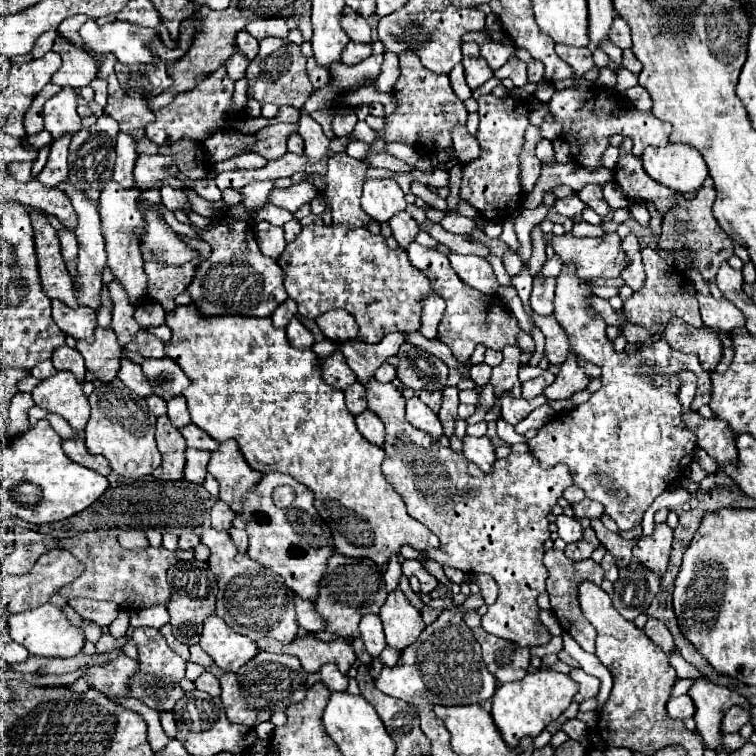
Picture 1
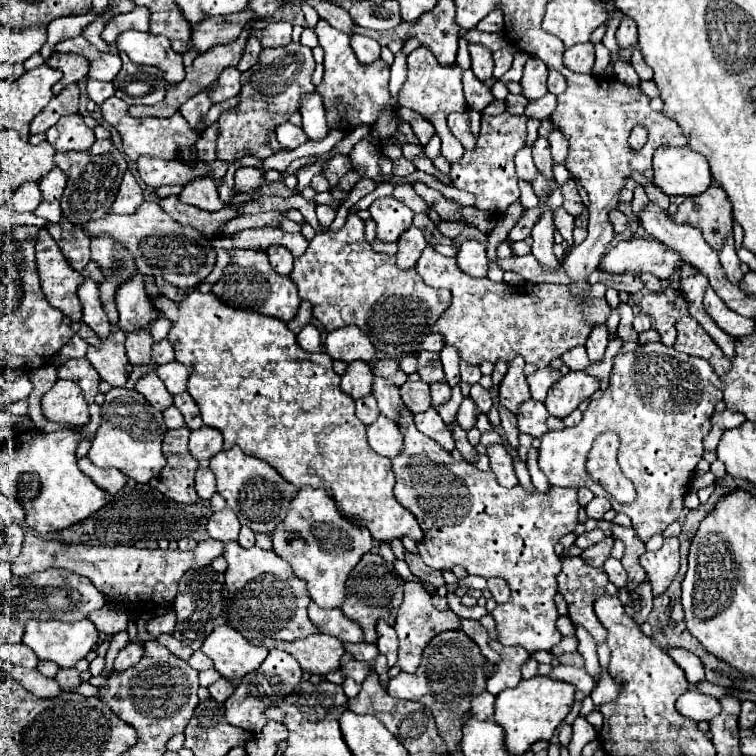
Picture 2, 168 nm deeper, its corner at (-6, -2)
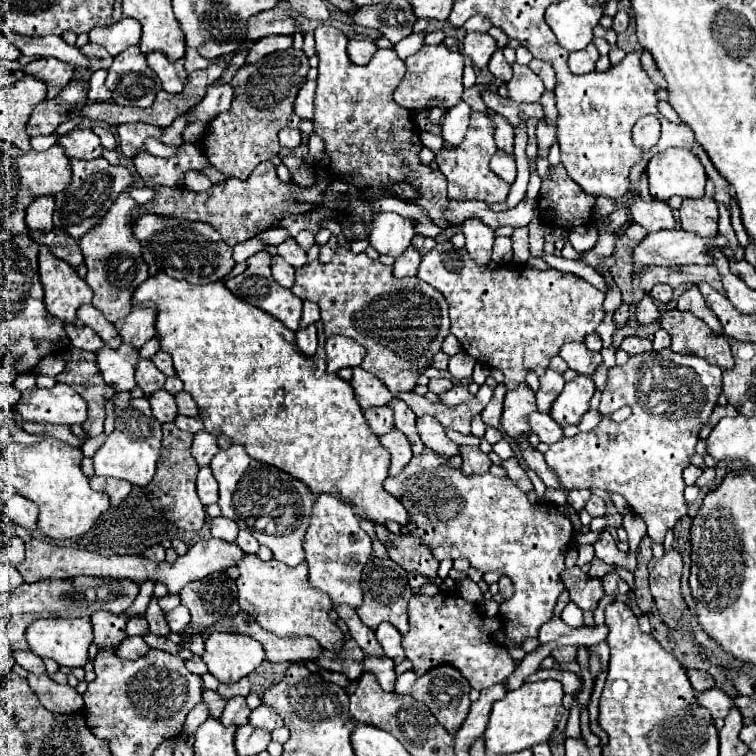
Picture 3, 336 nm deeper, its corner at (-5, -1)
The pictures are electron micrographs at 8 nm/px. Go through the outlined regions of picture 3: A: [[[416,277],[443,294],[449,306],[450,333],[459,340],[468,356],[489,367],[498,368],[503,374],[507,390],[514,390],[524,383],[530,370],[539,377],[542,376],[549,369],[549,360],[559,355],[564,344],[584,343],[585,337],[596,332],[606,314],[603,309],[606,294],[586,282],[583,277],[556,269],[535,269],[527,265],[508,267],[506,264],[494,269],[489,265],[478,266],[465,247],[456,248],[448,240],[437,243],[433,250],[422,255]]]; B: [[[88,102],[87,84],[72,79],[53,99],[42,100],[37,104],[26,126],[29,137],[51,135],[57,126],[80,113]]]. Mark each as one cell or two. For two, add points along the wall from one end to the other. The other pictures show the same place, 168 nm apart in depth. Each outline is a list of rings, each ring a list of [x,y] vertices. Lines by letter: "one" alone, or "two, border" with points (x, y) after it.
A: one
B: one

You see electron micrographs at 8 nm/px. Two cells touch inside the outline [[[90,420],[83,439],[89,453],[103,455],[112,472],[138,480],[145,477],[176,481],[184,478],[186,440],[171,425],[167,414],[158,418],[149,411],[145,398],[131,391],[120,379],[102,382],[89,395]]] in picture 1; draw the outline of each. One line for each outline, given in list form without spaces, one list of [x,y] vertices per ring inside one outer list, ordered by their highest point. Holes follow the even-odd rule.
[[[120,379],[102,382],[89,395],[90,420],[85,427],[83,439],[89,453],[103,455],[112,472],[118,476],[138,480],[152,477],[161,464],[161,453],[155,443],[157,417],[149,411],[145,398],[131,391]]]
[[[167,414],[156,420],[155,443],[161,453],[161,464],[152,477],[176,481],[184,478],[186,440],[180,431],[171,425]]]

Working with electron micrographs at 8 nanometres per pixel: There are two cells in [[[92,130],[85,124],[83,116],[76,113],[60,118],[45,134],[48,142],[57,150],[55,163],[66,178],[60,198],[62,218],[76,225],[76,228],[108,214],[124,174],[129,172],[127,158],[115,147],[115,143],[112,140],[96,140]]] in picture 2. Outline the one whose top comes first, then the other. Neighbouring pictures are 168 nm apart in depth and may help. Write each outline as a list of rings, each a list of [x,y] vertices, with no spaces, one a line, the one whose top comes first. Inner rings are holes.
[[[69,114],[60,118],[46,131],[46,138],[57,151],[88,151],[96,142],[93,129],[88,127],[81,114]]]
[[[97,140],[88,151],[55,153],[56,166],[64,172],[66,178],[65,189],[60,198],[62,218],[69,224],[76,225],[76,228],[108,214],[116,200],[124,174],[129,172],[127,158],[114,144],[112,140]]]

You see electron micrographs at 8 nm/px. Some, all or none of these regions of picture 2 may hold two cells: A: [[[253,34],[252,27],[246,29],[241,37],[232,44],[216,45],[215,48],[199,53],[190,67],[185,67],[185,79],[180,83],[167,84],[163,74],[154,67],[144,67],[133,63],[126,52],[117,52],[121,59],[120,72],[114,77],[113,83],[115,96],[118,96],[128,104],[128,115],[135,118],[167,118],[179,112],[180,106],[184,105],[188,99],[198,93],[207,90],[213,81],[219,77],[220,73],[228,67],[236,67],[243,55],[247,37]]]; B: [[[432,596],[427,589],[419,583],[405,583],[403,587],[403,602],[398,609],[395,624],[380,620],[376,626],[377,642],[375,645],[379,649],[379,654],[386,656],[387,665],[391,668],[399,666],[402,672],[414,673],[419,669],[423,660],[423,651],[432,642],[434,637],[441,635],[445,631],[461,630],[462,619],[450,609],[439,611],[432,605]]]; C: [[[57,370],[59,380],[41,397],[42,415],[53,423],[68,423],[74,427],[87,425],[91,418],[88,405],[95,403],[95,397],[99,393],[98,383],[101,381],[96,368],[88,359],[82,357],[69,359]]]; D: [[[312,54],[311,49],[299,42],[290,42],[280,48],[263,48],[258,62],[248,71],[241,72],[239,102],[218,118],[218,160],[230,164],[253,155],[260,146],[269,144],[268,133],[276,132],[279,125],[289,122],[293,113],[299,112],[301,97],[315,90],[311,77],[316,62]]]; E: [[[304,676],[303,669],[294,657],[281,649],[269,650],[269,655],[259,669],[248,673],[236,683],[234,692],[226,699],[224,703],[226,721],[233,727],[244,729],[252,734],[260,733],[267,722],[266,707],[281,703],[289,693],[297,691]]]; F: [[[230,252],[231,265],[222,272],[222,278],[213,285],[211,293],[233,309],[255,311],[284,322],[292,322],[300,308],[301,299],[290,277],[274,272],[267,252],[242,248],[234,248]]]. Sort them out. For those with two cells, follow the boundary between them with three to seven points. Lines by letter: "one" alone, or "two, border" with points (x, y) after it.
A: two, border (167, 84), (163, 98), (159, 102), (151, 105), (137, 104), (129, 106)
B: two, border (393, 626), (398, 640), (397, 664)
C: two, border (59, 379), (73, 380), (89, 403)
D: one
E: one
F: one

